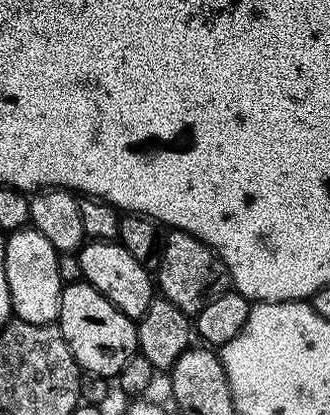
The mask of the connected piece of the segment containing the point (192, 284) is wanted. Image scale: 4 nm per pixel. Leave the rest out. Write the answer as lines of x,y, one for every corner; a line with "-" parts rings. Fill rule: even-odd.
175,230
167,233
162,262
154,272
154,284
163,299
174,302
190,318
230,288
228,271
216,251
206,246
206,242

